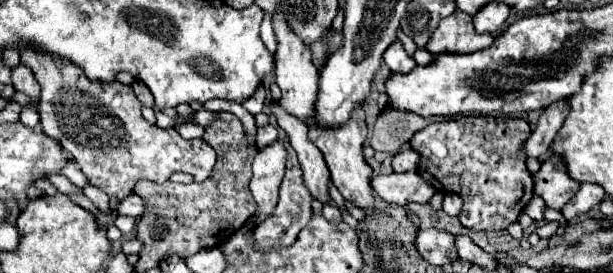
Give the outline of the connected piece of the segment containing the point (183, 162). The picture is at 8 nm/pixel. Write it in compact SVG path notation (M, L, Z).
M21 50L21 64L31 68L41 84L37 112L43 132L61 140L63 150L73 156L89 182L109 198L123 200L133 194L133 184L139 180L161 184L173 172L189 172L195 176L195 182L203 182L211 174L217 162L213 146L203 138L185 140L175 128L149 124L141 114L141 102L131 86L121 82L89 82L69 60L49 58L49 54L35 50Z

